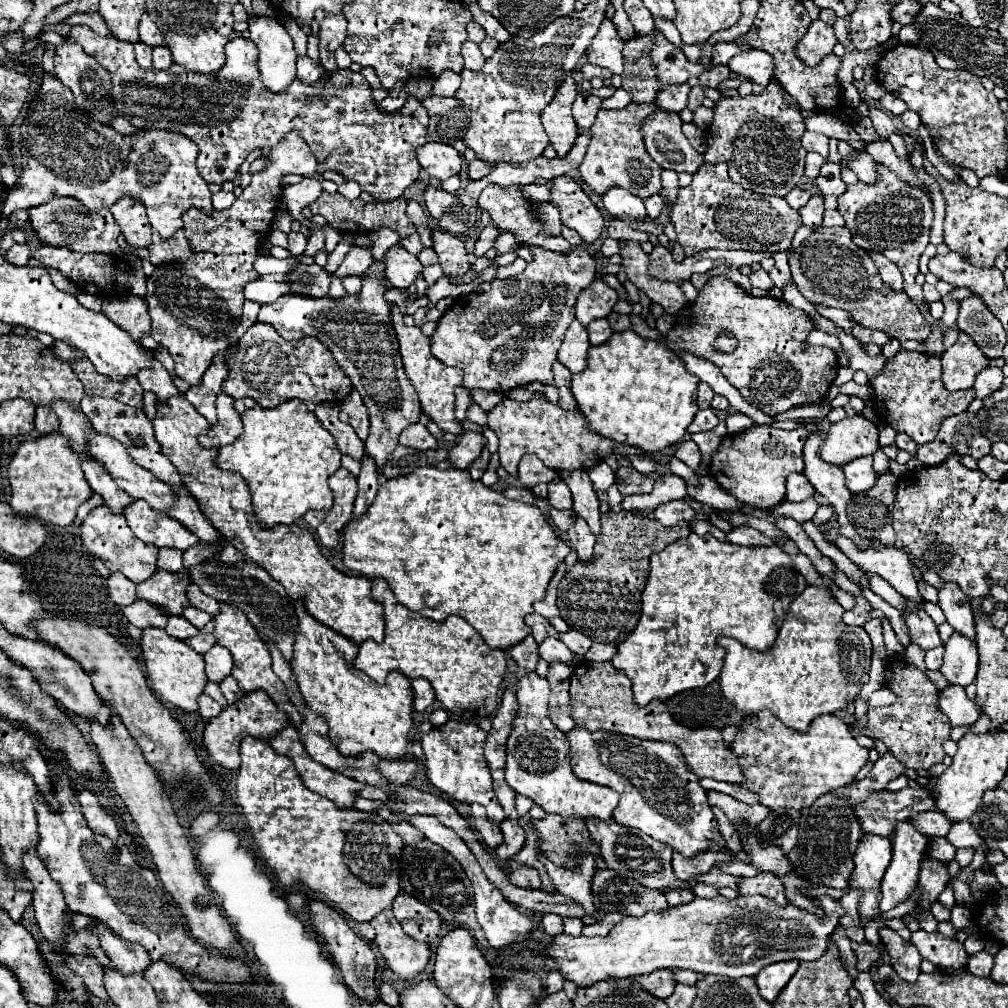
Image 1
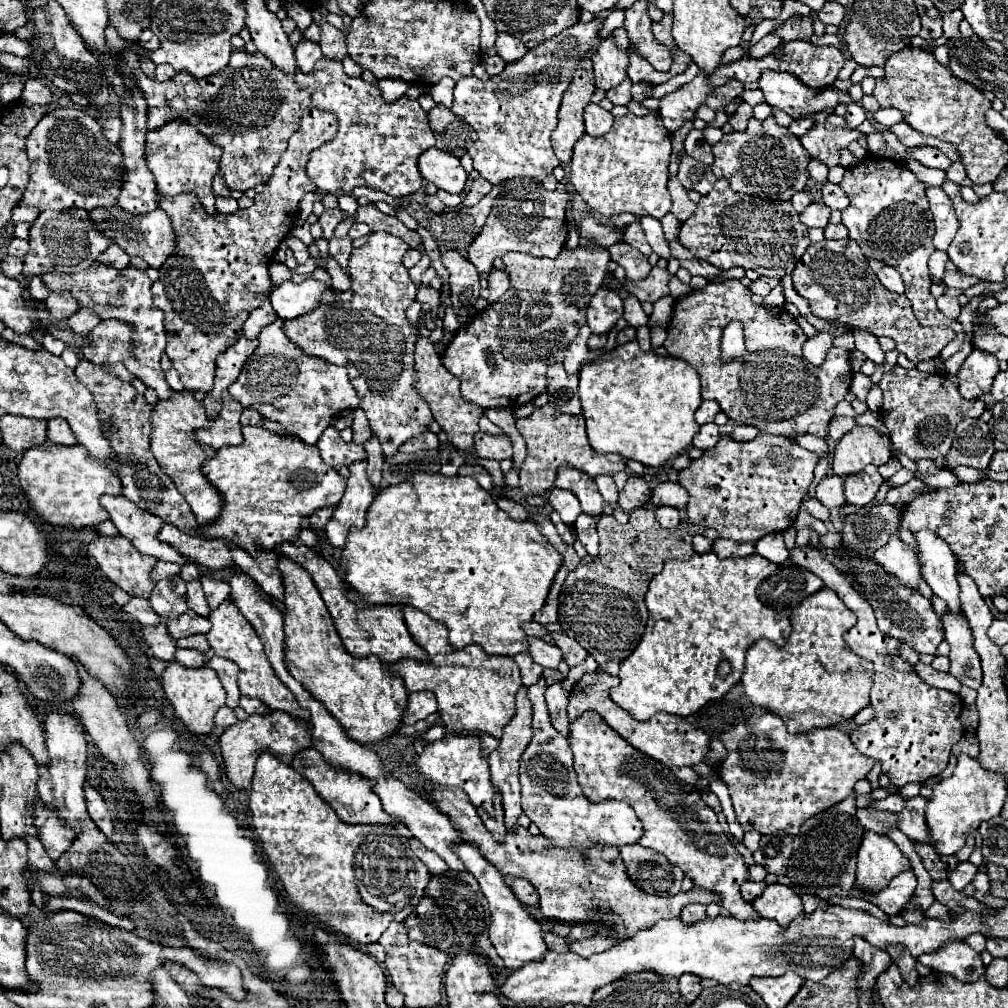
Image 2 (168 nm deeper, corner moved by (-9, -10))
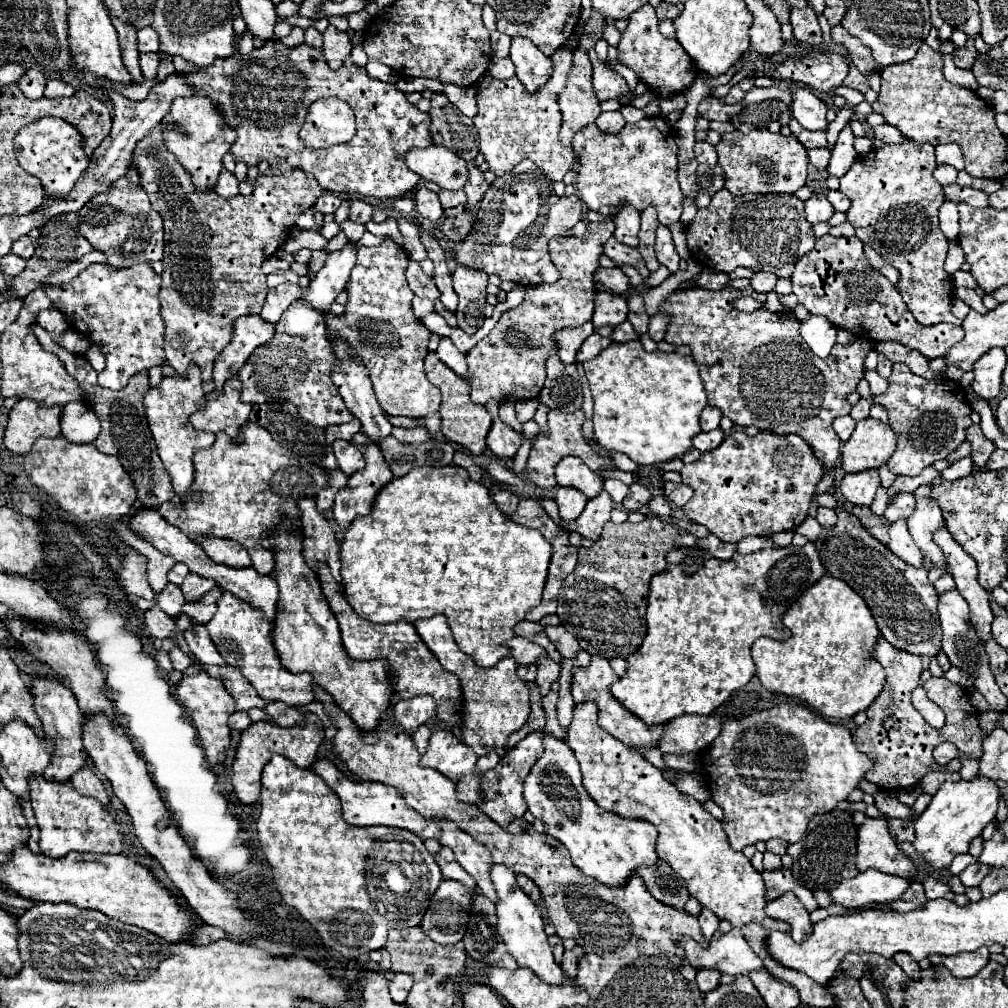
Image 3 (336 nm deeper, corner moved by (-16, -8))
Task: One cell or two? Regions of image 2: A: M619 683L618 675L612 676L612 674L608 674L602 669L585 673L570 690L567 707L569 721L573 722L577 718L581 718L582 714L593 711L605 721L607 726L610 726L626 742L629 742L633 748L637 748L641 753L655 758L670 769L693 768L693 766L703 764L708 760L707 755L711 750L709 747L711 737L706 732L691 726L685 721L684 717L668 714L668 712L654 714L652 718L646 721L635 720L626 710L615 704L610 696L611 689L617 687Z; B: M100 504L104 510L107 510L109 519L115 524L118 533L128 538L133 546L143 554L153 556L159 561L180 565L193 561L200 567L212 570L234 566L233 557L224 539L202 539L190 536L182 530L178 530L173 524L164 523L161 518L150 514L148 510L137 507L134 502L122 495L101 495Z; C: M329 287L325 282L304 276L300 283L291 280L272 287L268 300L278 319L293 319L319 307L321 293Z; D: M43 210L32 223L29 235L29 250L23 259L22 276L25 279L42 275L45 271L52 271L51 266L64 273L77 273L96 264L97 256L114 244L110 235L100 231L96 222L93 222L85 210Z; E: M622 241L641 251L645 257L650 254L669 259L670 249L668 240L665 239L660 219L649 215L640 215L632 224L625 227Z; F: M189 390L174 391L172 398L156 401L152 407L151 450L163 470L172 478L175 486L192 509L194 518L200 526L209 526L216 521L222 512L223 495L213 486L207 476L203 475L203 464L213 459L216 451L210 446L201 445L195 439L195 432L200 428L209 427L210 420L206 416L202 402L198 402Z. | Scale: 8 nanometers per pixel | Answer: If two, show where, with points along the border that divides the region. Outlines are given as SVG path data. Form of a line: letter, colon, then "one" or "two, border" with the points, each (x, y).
A: one
B: two, border (163, 522), (156, 533), (156, 537), (161, 541), (167, 542), (190, 560)
C: one
D: one
E: two, border (639, 218), (646, 242), (653, 252)
F: one

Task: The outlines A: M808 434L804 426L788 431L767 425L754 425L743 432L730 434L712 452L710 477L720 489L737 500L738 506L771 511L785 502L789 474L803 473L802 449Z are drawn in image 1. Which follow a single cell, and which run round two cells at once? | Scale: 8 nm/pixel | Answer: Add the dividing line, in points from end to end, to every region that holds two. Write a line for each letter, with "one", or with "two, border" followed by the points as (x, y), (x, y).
A: one

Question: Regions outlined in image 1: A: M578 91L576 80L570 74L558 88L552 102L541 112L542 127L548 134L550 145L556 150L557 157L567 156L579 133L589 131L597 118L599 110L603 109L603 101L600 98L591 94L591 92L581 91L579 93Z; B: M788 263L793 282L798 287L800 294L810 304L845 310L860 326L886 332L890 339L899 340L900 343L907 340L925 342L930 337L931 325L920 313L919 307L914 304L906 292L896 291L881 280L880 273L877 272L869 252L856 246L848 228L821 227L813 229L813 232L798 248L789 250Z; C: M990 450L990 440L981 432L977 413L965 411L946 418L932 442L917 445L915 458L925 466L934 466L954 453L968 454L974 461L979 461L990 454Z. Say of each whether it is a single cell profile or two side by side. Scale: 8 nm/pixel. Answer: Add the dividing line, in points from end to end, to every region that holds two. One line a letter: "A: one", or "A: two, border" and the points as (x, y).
A: two, border (579, 93), (575, 97), (570, 110), (575, 124), (580, 131)
B: one
C: one

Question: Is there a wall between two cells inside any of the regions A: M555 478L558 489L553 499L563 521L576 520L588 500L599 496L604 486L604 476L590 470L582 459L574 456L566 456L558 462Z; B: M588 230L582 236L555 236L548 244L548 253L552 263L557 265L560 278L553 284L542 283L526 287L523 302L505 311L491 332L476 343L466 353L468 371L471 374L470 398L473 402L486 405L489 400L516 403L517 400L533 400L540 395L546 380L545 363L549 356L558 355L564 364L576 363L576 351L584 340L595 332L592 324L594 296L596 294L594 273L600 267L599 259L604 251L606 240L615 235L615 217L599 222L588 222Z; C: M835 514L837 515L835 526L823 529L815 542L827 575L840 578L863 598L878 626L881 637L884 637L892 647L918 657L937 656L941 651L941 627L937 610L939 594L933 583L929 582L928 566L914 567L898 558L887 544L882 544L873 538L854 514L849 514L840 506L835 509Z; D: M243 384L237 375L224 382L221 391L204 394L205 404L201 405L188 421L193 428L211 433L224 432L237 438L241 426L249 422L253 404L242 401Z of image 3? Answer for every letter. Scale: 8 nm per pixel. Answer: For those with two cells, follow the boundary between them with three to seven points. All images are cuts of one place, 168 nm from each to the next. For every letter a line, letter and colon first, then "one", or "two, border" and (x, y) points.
A: two, border (558, 486), (568, 485), (576, 487), (589, 498)
B: two, border (590, 321), (576, 326), (558, 328), (552, 334), (552, 339), (556, 343), (557, 354)
C: one
D: one

